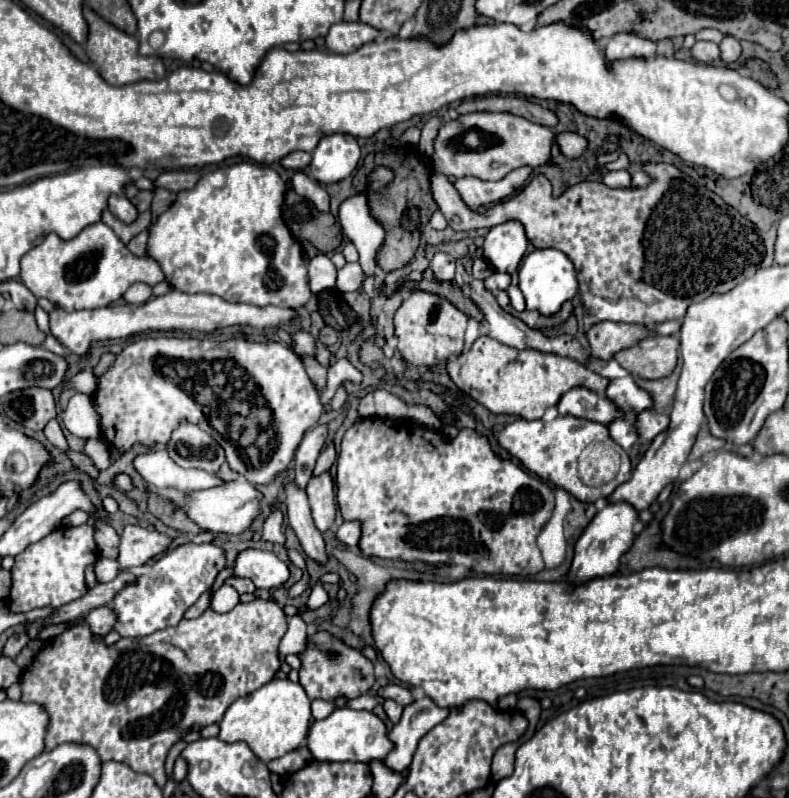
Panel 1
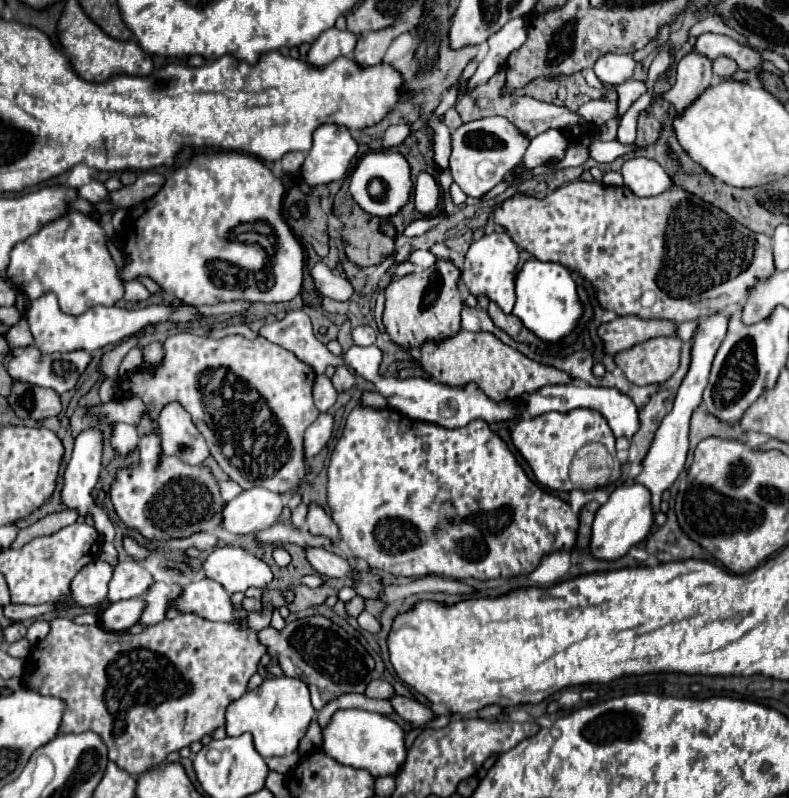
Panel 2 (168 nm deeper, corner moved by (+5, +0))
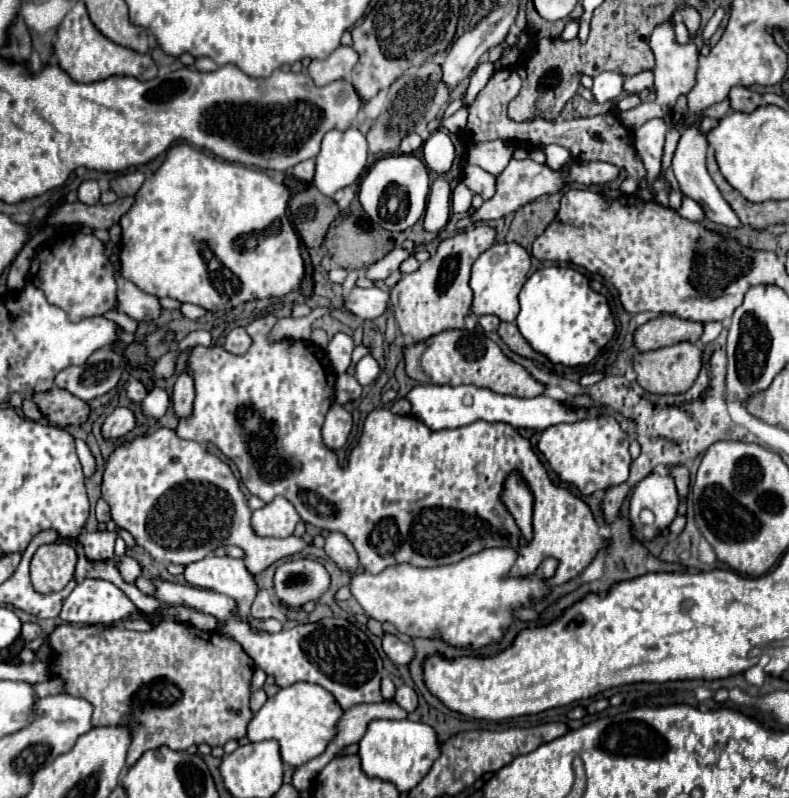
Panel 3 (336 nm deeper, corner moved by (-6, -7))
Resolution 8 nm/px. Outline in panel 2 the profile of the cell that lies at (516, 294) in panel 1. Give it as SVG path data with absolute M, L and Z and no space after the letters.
M494 232L486 234L480 240L476 240L464 258L462 264L462 280L470 294L486 296L490 302L496 302L506 314L512 312L516 294L514 294L514 272L518 266L518 246L506 232Z

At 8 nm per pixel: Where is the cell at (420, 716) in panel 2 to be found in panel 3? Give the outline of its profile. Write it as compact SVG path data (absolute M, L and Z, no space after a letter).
M401 685L399 689L397 689L397 693L395 693L395 703L397 705L401 705L407 713L413 713L415 709L417 709L417 695L415 695L415 691L411 689L411 687L407 687L407 685Z

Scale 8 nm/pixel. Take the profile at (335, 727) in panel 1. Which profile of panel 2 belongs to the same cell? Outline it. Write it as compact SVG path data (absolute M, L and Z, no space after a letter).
M338 710L330 724L322 730L324 746L322 750L338 760L344 766L364 768L374 778L380 776L396 776L398 768L406 760L406 734L400 724L390 720L388 716L366 712L366 710Z

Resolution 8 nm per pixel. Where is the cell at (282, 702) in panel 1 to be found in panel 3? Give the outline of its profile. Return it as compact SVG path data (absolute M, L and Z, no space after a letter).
M301 681L287 689L279 689L265 701L265 705L249 721L247 737L249 741L275 739L281 747L281 759L293 767L299 767L325 751L329 737L333 737L333 725L341 713L343 709L337 705L329 691L319 685Z

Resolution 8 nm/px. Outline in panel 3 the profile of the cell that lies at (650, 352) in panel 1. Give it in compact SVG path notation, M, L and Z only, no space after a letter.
M677 343L677 345L671 345L671 347L661 347L661 349L655 349L655 351L637 353L635 359L633 359L633 369L637 373L637 383L649 393L657 393L657 395L683 393L693 385L693 381L699 375L701 349L693 343Z

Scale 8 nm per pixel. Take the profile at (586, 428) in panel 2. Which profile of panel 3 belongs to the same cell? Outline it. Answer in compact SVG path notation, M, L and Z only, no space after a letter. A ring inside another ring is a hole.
M599 415L599 417L583 419L577 423L553 425L541 431L537 449L543 453L553 473L563 483L575 485L581 491L581 495L591 495L595 491L619 485L617 481L627 479L629 465L631 465L631 457L627 451L625 455L617 451L609 451L609 449L629 449L629 435L621 429L621 425L611 415ZM617 475L621 479L617 479Z

